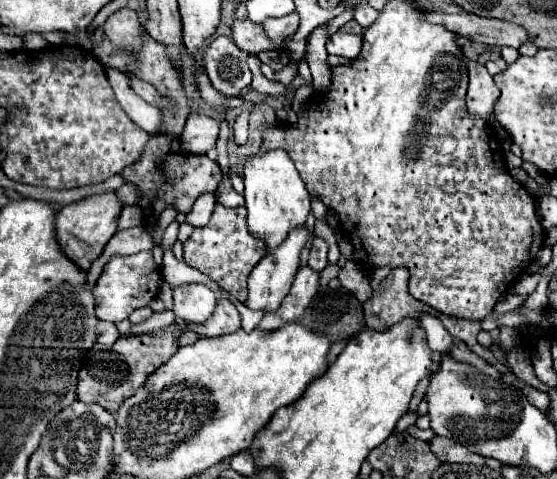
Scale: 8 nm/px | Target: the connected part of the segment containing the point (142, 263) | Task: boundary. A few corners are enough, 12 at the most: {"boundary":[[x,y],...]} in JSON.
{"boundary":[[151,252],[111,256],[93,288],[95,316],[121,322],[159,288]]}

